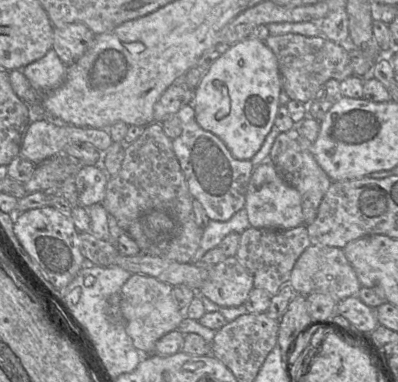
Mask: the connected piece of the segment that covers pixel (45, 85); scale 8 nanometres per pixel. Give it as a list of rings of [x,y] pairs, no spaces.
[[[51,48],[42,58],[25,66],[22,72],[32,88],[39,94],[43,94],[59,87],[64,82],[67,66]]]

